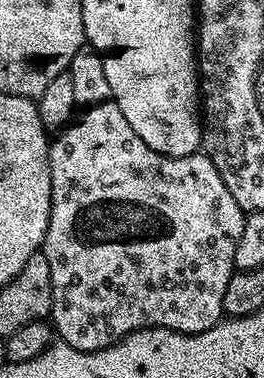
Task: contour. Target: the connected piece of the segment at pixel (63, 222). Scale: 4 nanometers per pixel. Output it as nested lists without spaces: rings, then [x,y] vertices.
[[[85,47],[72,56],[70,72],[74,79],[74,99],[80,110],[72,124],[65,125],[51,138],[48,146],[50,159],[50,187],[52,188],[52,206],[50,207],[50,223],[46,227],[42,252],[46,255],[46,263],[50,263],[50,283],[52,284],[52,312],[50,324],[55,336],[63,344],[74,347],[78,351],[98,351],[111,345],[117,345],[123,337],[139,329],[173,329],[179,333],[201,333],[214,327],[225,316],[222,299],[226,295],[226,283],[230,283],[237,267],[234,263],[234,251],[238,247],[238,239],[244,230],[246,214],[238,203],[234,203],[234,195],[226,191],[226,183],[222,183],[222,175],[218,175],[218,167],[197,151],[185,157],[167,157],[142,143],[138,135],[134,135],[134,127],[126,123],[126,115],[118,111],[118,103],[112,100],[110,83],[106,83],[106,71],[102,67],[102,57],[95,49]]]

